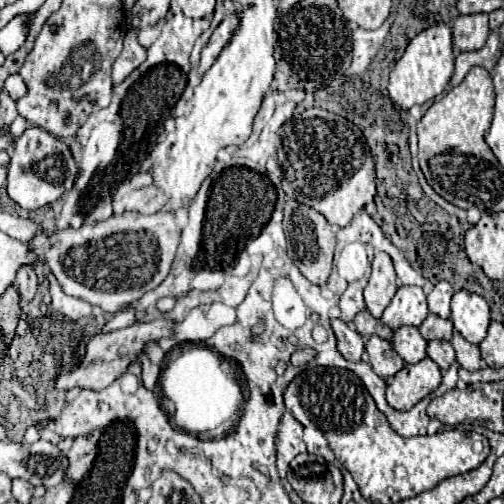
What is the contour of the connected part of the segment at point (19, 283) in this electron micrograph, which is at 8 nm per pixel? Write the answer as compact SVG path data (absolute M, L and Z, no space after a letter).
M21 268L17 272L15 286L17 286L17 292L21 296L21 304L31 302L35 298L35 294L37 294L37 276L35 276L35 270L33 268Z

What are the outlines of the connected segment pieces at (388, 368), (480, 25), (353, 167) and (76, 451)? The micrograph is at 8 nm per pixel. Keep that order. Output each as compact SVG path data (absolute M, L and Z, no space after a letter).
M371 336L367 338L367 344L365 344L365 350L369 354L369 360L371 360L371 366L375 370L377 376L381 376L383 380L391 380L399 370L405 368L405 362L403 358L393 350L391 342L379 338L379 336Z
M471 14L471 16L459 16L451 24L453 34L453 46L459 52L473 52L483 48L489 26L487 26L487 14Z
M311 108L285 124L283 150L287 154L283 190L289 198L317 210L329 224L345 228L353 216L375 198L375 164L361 130L349 120Z
M77 436L67 454L69 458L67 478L73 482L79 482L91 470L95 456L97 456L97 446L87 436Z

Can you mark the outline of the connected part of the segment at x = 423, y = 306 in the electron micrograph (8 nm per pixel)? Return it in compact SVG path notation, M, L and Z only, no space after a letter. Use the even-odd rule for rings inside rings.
M401 286L391 300L391 304L383 312L383 324L391 330L399 330L401 326L421 326L421 322L429 316L427 298L423 288L417 286Z

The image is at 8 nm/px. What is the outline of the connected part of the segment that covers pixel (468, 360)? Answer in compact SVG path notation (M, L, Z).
M455 332L453 340L451 340L455 352L457 352L457 362L459 366L463 366L465 370L473 372L473 370L479 370L481 368L481 354L479 354L479 346L467 342L461 334Z

